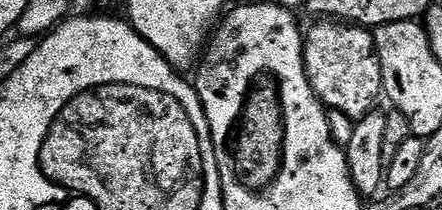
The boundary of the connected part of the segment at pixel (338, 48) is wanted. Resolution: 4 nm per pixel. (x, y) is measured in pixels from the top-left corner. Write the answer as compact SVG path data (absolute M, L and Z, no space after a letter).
M322 19L304 33L302 54L306 64L306 74L314 94L319 97L327 110L343 113L355 119L375 112L374 105L383 96L382 68L378 62L378 53L374 50L374 34L369 28L353 23L339 23L333 19Z

